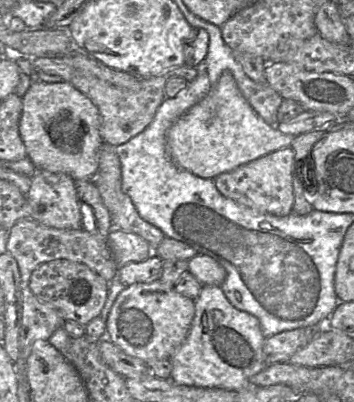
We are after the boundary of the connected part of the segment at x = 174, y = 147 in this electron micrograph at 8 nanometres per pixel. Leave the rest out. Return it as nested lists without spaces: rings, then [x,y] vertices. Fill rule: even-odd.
[[[224,71],[207,95],[182,115],[167,132],[167,147],[172,160],[184,170],[204,179],[225,173],[276,150],[289,147],[295,136],[284,134],[266,123],[250,106],[237,87],[233,75]]]

